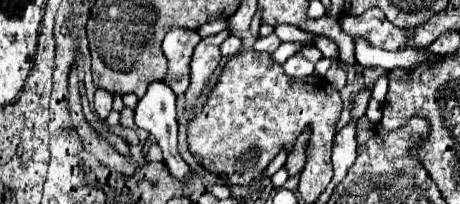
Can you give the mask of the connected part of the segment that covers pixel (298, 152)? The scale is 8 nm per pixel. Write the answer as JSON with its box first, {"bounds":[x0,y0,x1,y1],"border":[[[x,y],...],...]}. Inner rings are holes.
{"bounds":[285,132,309,178],"border":[[[303,132],[299,136],[299,140],[295,142],[295,148],[293,148],[293,152],[289,154],[289,158],[285,162],[285,168],[287,168],[289,178],[293,178],[293,176],[297,176],[301,172],[303,162],[305,162],[305,146],[307,146],[307,142],[309,142],[309,134]]]}

